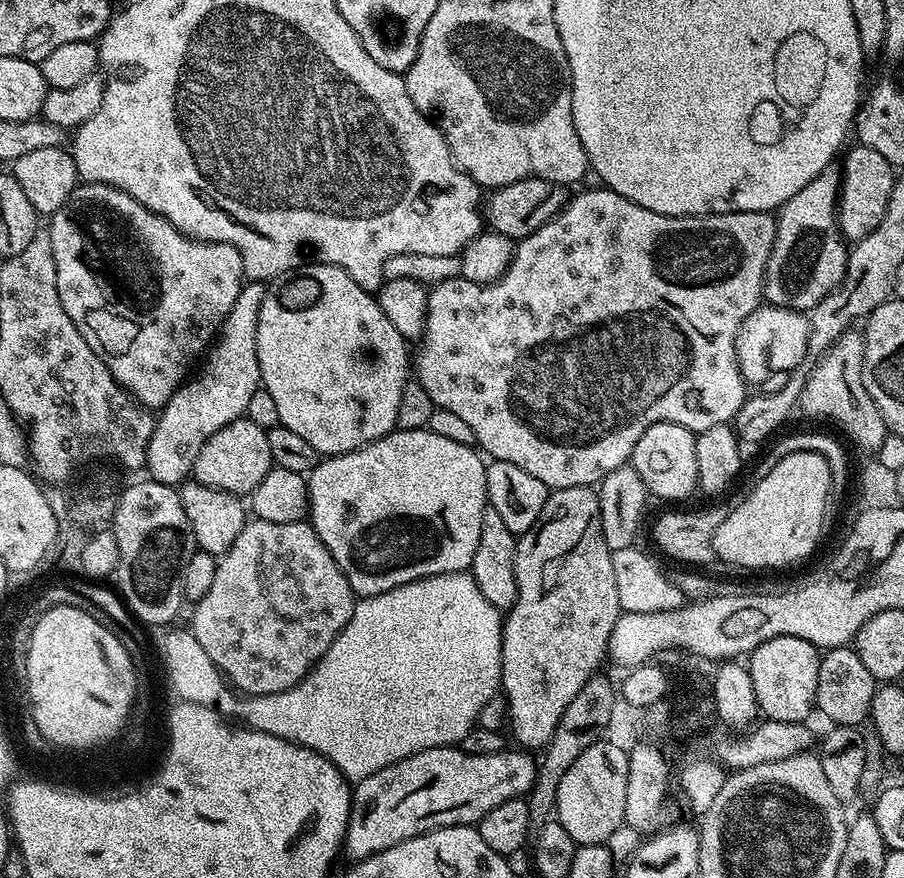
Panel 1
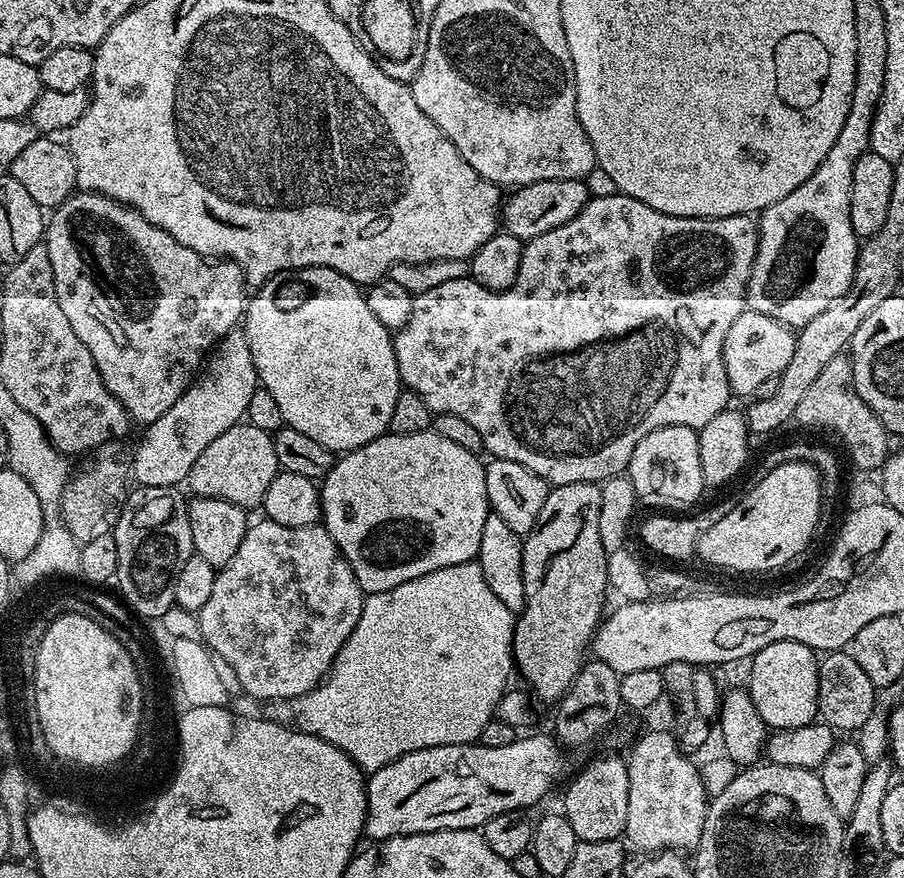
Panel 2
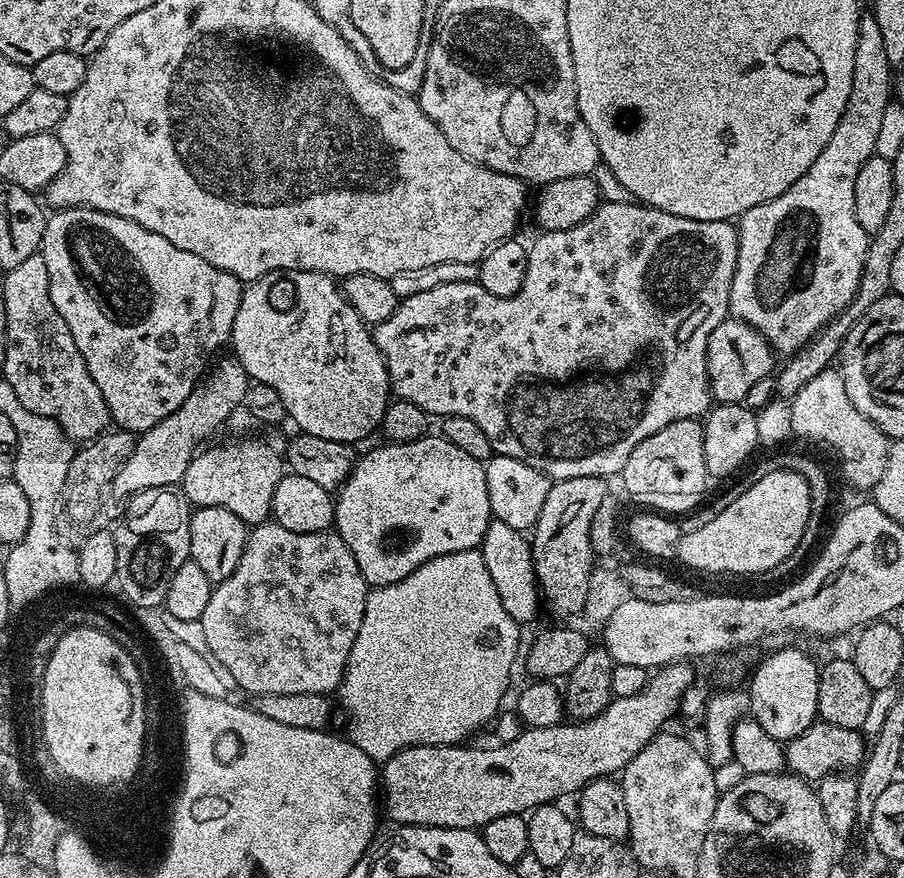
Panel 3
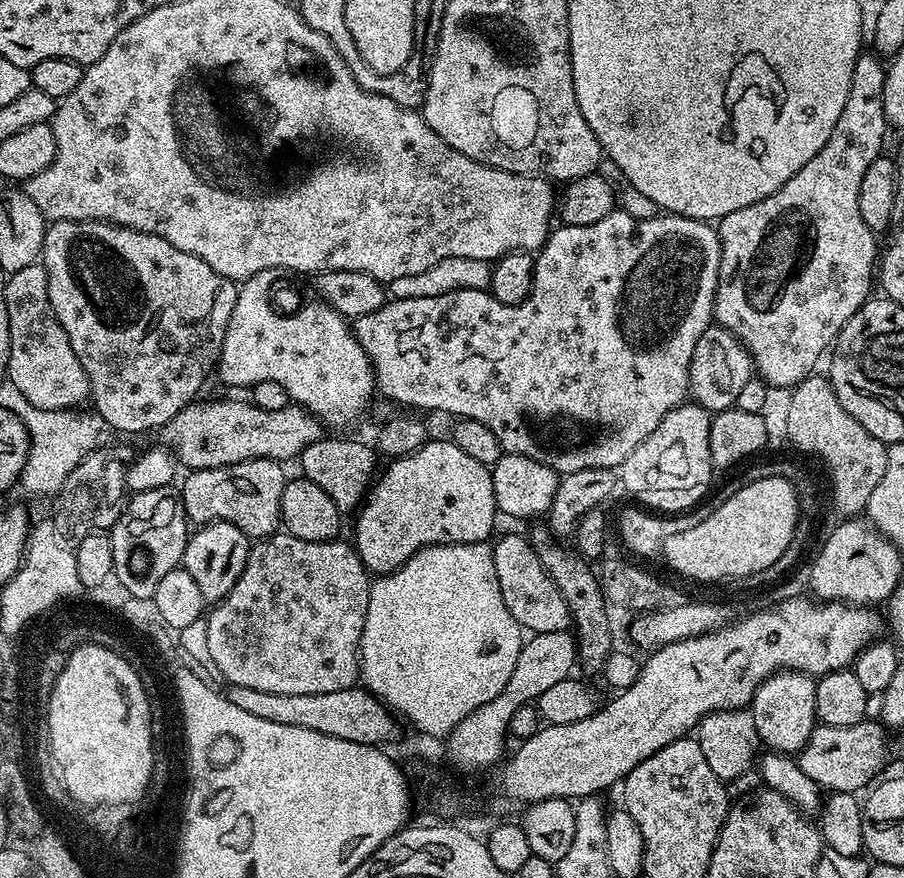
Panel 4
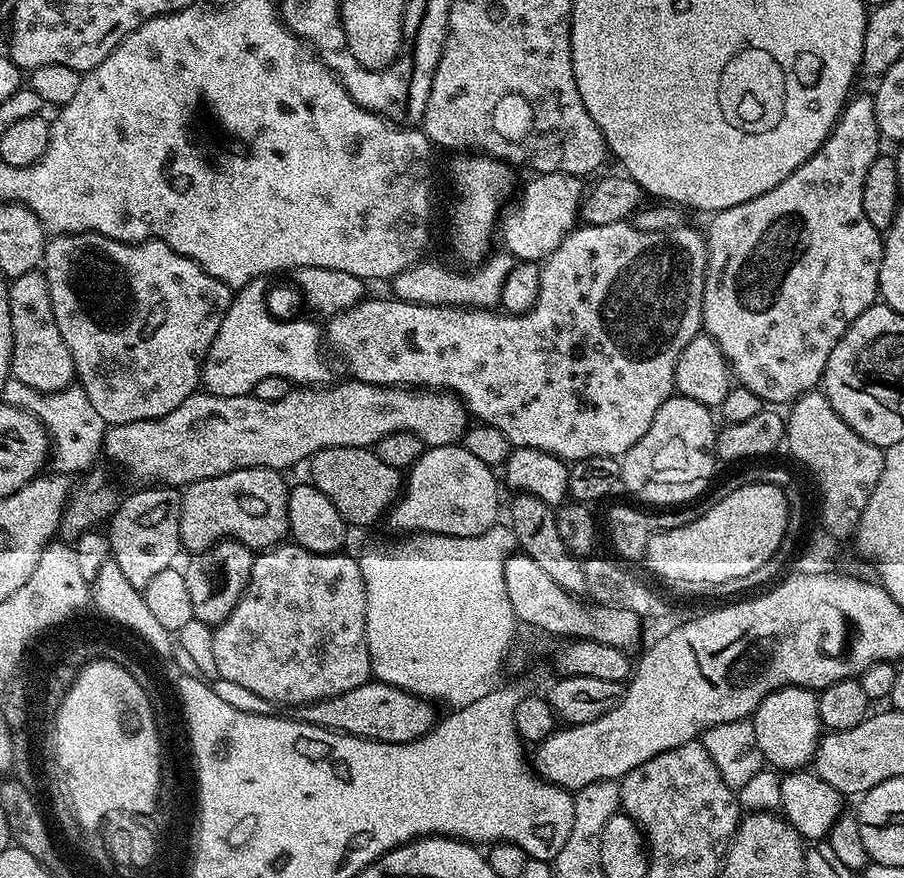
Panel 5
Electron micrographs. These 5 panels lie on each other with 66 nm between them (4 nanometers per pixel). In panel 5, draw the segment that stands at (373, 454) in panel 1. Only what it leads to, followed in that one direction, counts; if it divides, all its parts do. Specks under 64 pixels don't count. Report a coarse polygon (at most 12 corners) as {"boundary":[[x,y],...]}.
{"boundary":[[459,443],[428,448],[386,513],[394,531],[497,527],[497,473]]}

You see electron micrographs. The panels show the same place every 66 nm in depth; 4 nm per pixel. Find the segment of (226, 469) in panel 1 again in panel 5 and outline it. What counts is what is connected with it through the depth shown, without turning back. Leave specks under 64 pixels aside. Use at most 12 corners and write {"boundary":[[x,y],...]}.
{"boundary":[[239,468],[183,489],[180,542],[285,543],[289,481]]}

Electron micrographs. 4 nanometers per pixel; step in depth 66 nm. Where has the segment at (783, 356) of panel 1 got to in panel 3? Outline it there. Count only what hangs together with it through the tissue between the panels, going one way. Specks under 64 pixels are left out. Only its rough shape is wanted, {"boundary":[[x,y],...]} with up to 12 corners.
{"boundary":[[725,318],[706,346],[716,404],[773,375],[768,340]]}

